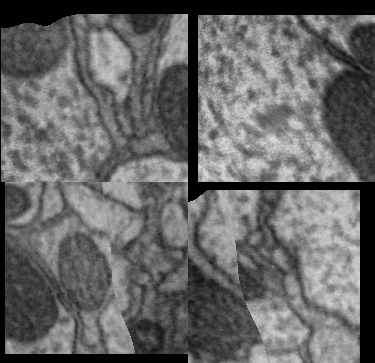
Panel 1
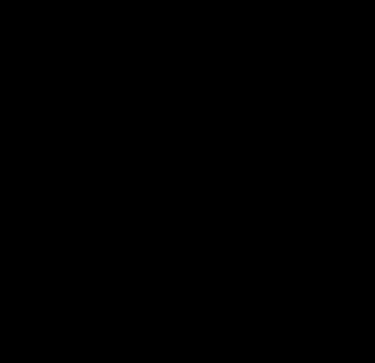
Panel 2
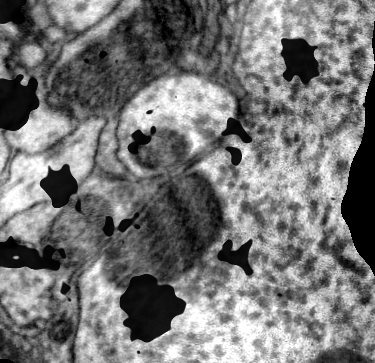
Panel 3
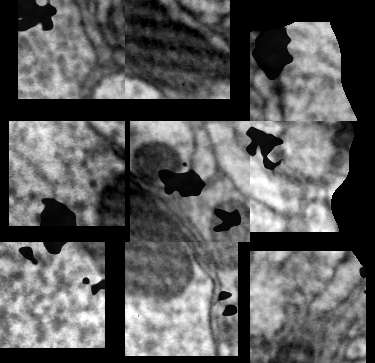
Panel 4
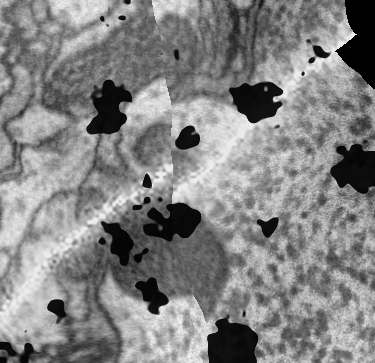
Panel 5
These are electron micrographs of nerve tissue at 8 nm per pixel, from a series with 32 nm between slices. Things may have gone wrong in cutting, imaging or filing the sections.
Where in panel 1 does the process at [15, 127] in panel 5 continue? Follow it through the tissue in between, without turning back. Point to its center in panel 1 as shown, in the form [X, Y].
[269, 322]

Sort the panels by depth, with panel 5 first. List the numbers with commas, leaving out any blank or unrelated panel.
5, 3, 4, 1

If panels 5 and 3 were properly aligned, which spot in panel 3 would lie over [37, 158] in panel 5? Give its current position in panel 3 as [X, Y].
[26, 165]

